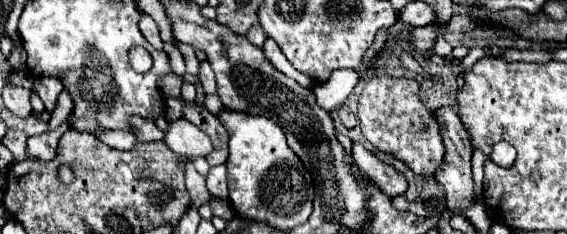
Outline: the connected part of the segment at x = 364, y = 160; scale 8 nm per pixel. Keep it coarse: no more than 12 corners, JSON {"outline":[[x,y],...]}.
{"outline":[[352,144],[356,166],[390,198],[404,194],[406,180],[362,144]]}

